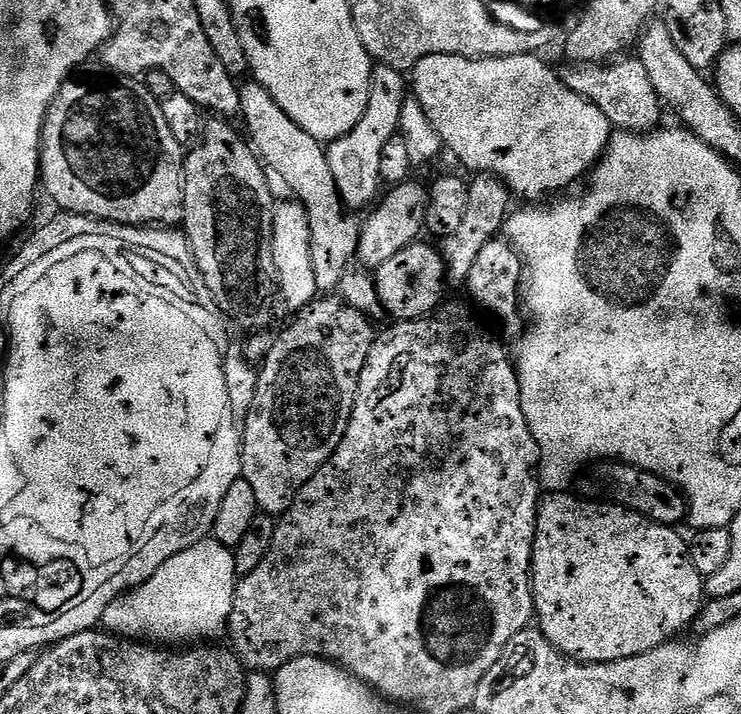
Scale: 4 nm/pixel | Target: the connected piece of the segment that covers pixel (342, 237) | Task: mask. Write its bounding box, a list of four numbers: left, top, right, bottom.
[240,82,362,290]

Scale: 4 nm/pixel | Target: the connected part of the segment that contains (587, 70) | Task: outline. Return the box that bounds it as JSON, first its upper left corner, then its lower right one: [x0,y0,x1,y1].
[563,58,662,134]

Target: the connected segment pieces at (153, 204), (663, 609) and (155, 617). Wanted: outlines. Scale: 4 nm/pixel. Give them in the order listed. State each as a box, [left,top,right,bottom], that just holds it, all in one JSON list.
[[41,78,186,226],[532,494,706,664],[102,538,238,646]]

